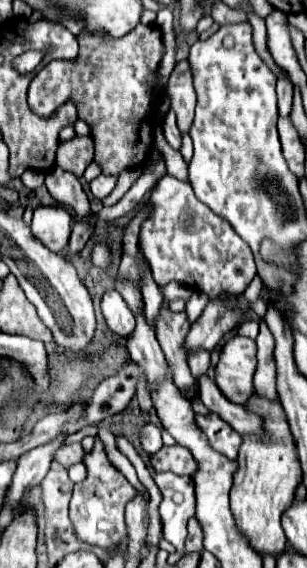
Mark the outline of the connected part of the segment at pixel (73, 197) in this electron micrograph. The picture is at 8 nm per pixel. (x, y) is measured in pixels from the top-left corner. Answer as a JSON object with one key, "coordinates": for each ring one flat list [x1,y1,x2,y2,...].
{"coordinates":[[53,167,51,171,45,173,45,185,47,185,49,193,59,203,71,205,75,209,75,221,77,223,89,223,93,219,89,199,85,195,79,179,73,173,63,171,59,167]]}

